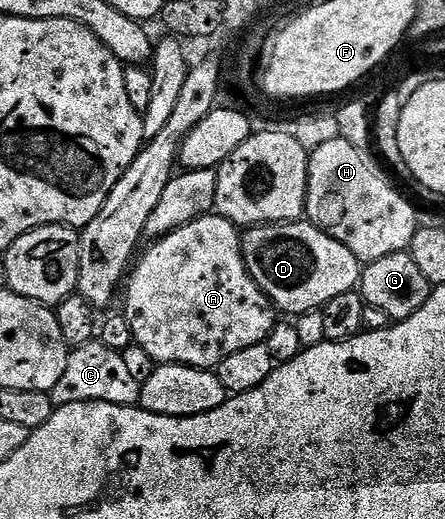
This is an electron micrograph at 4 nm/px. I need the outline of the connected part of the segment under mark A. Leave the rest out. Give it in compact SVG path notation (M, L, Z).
M216 214L201 216L195 222L191 222L174 232L167 233L160 240L152 241L148 247L149 249L145 253L143 253L144 251L140 253L140 256L142 255L141 261L139 261L139 256L136 263L132 265L131 275L128 277L127 287L124 289L124 292L126 292L123 314L133 331L133 339L136 347L143 349L154 362L158 365L186 364L189 368L213 370L216 369L219 362L223 362L223 358L235 354L238 350L247 350L247 346L255 346L256 344L263 344L268 341L274 324L278 323L279 316L269 297L263 294L263 290L259 290L259 286L251 278L251 274L245 265L245 259L241 257L241 232L239 231L238 225Z

